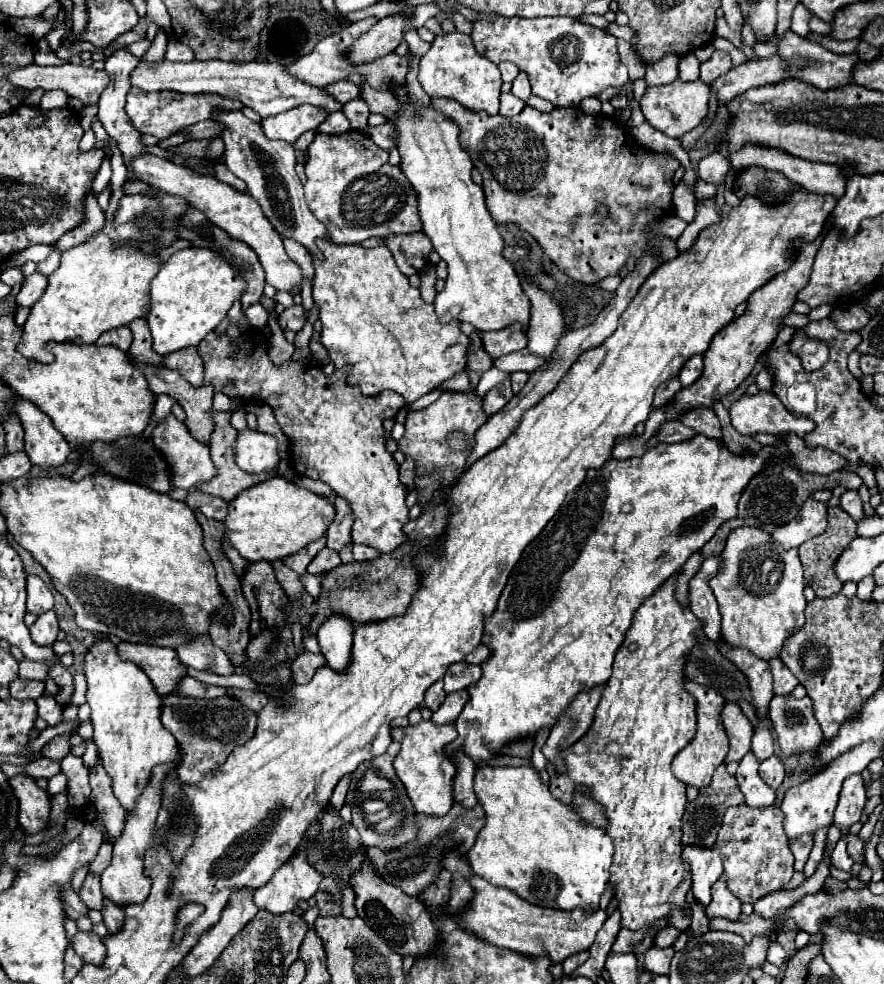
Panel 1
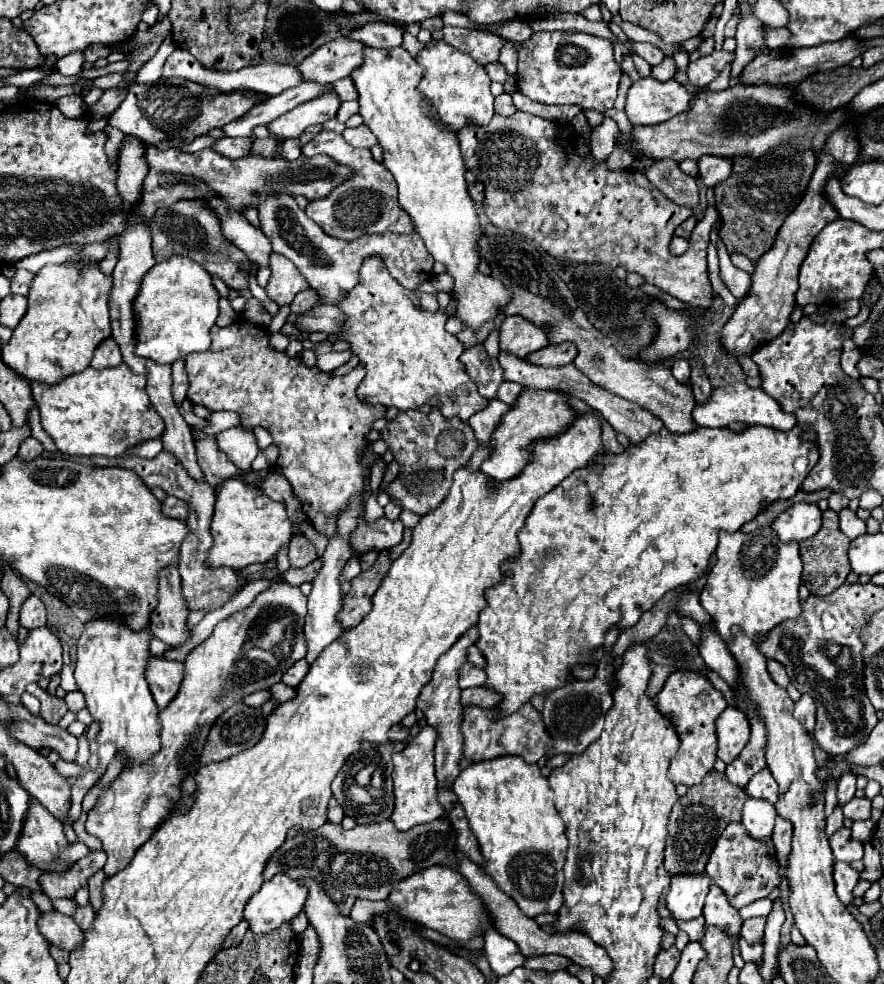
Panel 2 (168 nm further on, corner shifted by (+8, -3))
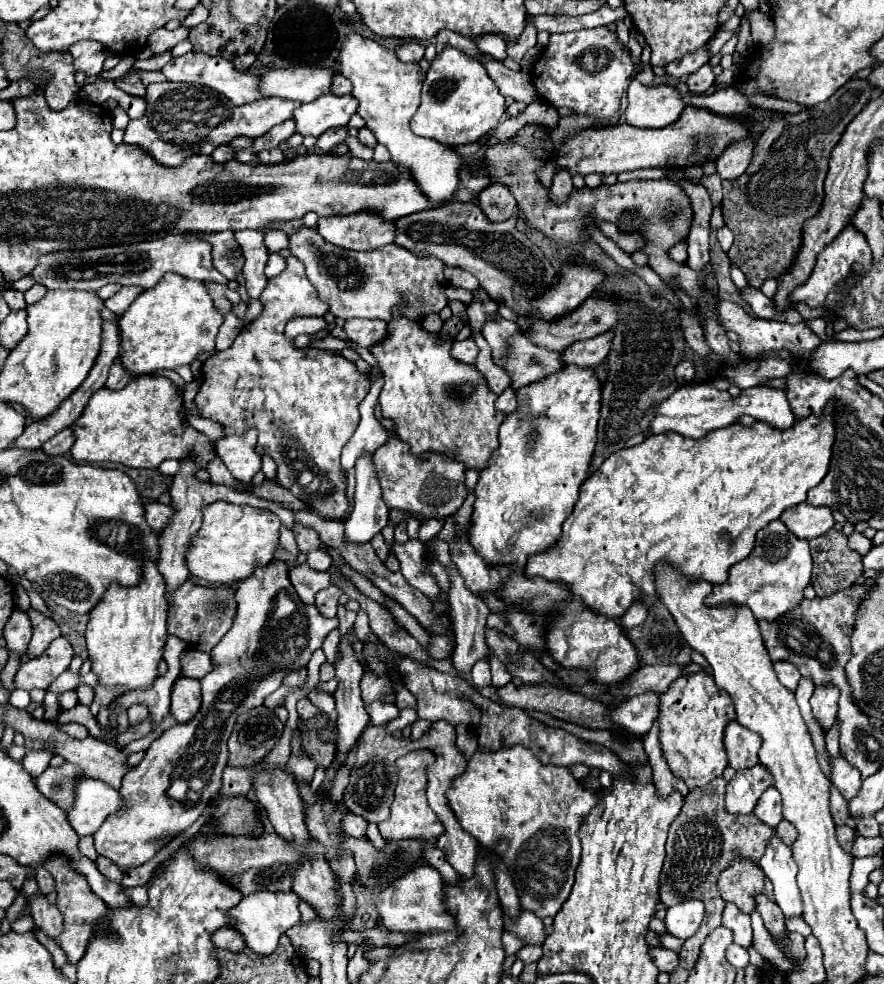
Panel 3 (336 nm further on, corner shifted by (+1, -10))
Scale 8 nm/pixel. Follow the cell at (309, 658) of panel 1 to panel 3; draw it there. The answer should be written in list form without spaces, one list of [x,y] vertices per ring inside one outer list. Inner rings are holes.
[[[300,668],[300,670],[294,670],[290,674],[286,674],[284,678],[284,686],[300,686],[306,682],[306,668]]]

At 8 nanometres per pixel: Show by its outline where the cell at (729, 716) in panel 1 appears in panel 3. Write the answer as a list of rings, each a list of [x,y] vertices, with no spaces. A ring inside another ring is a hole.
[[[736,720],[726,726],[724,744],[728,752],[728,762],[734,770],[752,768],[758,764],[758,750],[762,746],[762,740],[758,734],[740,726]]]

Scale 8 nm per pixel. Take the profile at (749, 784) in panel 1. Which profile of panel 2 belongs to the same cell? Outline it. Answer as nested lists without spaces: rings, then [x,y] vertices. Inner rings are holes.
[[[747,797],[743,805],[741,823],[745,825],[751,837],[765,839],[769,843],[773,825],[775,825],[775,817],[777,817],[777,811],[773,805],[769,805],[769,801],[757,801],[755,797]]]

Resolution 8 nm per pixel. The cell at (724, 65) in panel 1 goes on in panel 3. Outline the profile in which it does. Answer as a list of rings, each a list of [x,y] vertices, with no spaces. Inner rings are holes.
[[[704,64],[700,70],[696,70],[694,74],[688,76],[686,84],[688,84],[688,90],[690,92],[696,92],[696,94],[702,94],[706,92],[710,86],[714,86],[714,72],[712,72],[712,66],[710,64]]]

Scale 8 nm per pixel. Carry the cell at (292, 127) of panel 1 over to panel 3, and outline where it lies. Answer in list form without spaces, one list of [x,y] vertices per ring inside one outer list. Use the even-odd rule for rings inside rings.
[[[326,92],[314,102],[302,104],[294,112],[294,120],[302,136],[320,136],[328,128],[346,126],[350,116],[356,114],[356,108],[358,100],[352,94],[336,96],[332,92]]]

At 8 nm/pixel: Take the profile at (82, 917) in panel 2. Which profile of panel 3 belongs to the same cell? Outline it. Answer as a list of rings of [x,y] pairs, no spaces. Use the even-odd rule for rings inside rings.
[[[136,886],[136,888],[125,888],[128,897],[134,900],[136,906],[146,906],[148,904],[148,888],[142,888],[142,886]]]

